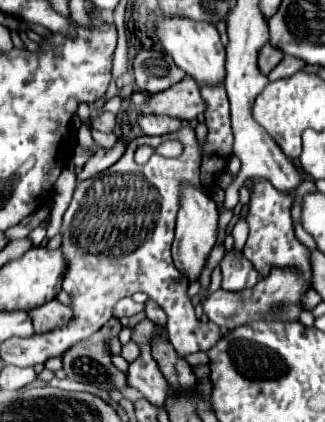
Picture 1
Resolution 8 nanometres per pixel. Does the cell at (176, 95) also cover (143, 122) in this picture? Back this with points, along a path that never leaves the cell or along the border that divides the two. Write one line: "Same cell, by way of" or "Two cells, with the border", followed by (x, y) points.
Two cells, with the border (141, 109), (145, 114), (158, 114), (163, 116), (170, 116), (171, 118), (181, 119), (182, 121), (184, 121), (186, 125)

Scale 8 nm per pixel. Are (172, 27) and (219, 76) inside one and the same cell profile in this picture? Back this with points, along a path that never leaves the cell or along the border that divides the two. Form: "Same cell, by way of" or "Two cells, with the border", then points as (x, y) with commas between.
Same cell, by way of (178, 40)

